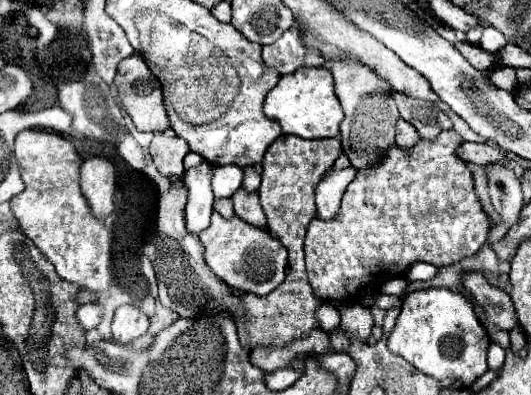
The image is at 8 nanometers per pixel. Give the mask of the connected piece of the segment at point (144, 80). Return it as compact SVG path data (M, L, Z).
M132 54L132 56L124 58L124 62L120 62L114 84L118 88L118 94L122 98L122 104L124 104L126 112L130 114L130 118L132 118L132 122L138 130L142 130L142 132L160 130L162 132L162 130L170 128L170 120L168 120L168 114L166 114L164 104L162 104L160 82L156 80L156 76L150 72L146 62L138 54Z

